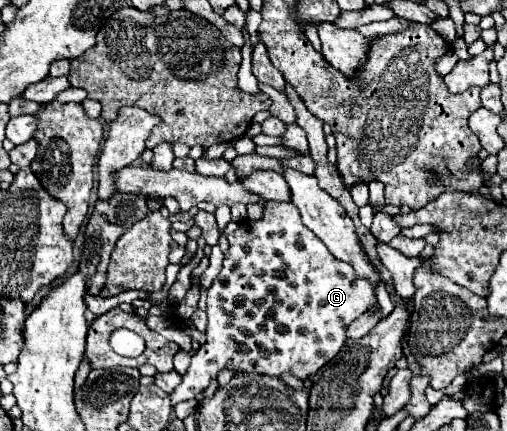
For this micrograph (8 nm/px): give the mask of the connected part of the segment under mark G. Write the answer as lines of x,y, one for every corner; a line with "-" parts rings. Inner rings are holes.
267,202
261,220
241,222
241,226
229,234
227,240
229,250
225,252
223,270
207,292
207,344
193,354
187,374
169,394
171,406
195,398
209,386
221,368
269,376
291,372
301,380
309,378
339,354
345,344
347,326
367,312
369,304
373,304
373,288
369,288
365,280
357,280
357,274
349,268
349,264
337,262
329,256
325,244
321,244
321,240
317,240
317,236
301,224
299,212
291,202

